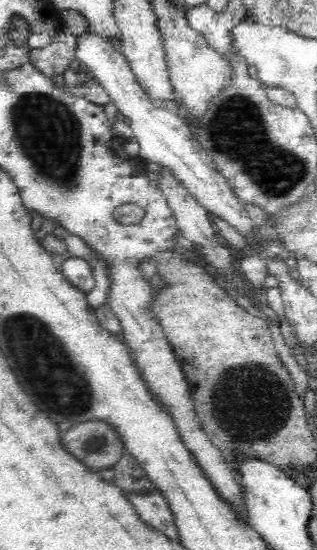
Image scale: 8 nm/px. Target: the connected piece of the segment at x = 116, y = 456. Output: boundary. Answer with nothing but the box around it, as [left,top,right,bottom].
[62,418,127,471]

